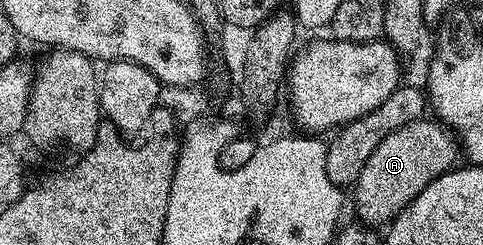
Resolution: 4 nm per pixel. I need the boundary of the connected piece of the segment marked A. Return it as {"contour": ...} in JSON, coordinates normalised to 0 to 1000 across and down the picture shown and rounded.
{"contour":[[[874,482],[826,514],[818,547],[801,547],[801,563],[776,596],[729,771],[739,829],[737,894],[762,922],[803,918],[870,784],[892,759],[901,722],[940,682],[948,665],[946,637],[950,653],[950,576],[928,506],[903,482]]]}

